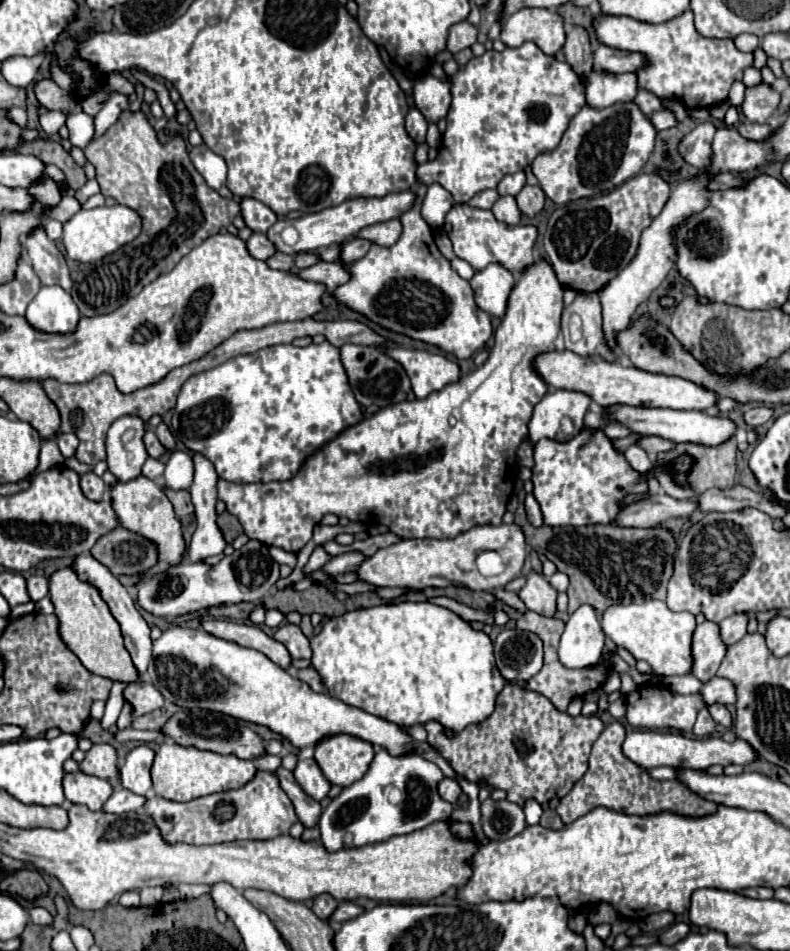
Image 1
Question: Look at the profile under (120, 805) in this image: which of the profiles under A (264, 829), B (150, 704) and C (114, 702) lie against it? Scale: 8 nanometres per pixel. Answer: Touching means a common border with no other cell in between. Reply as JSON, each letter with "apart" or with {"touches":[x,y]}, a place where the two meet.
{"A":{"touches":[144,803]},"B":"apart","C":"apart"}

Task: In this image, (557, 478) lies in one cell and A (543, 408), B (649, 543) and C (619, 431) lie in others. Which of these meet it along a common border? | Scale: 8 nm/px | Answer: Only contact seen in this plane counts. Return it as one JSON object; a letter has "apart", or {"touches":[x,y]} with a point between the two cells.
{"A":{"touches":[550,439]},"B":{"touches":[577,526]},"C":{"touches":[605,435]}}

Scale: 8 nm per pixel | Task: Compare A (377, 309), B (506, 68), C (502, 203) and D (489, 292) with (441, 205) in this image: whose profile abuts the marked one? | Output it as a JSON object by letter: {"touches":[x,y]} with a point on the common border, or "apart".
{"A":{"touches":[421,214]},"B":{"touches":[444,188]},"C":"apart","D":"apart"}

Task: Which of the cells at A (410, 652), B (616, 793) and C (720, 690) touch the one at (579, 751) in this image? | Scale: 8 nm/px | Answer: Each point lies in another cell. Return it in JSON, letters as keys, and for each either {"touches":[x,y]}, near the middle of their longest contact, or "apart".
{"A":{"touches":[489,716]},"B":{"touches":[587,764]},"C":"apart"}

